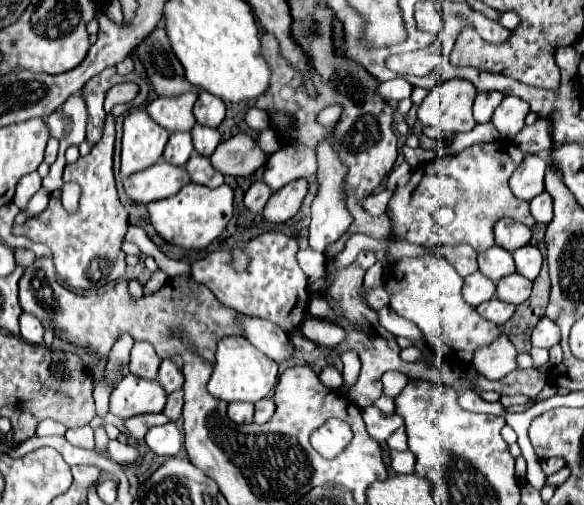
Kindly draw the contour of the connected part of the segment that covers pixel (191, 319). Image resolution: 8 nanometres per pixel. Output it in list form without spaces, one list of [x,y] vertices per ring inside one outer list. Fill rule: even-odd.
[[[31,244],[31,250],[35,252],[35,262],[31,264],[31,266],[27,266],[25,268],[25,272],[23,272],[23,276],[21,276],[21,280],[19,280],[19,302],[21,302],[21,308],[23,308],[23,312],[31,312],[31,314],[35,314],[41,322],[43,322],[43,326],[47,328],[47,326],[53,326],[53,330],[55,330],[55,334],[59,336],[61,334],[61,338],[63,340],[69,340],[69,342],[73,342],[73,344],[79,344],[79,346],[89,346],[89,348],[93,348],[93,350],[97,350],[101,356],[107,356],[109,354],[109,350],[111,350],[111,346],[115,344],[115,340],[123,334],[123,332],[129,332],[131,336],[133,336],[133,340],[149,340],[153,346],[155,346],[155,350],[157,350],[157,354],[159,354],[159,358],[173,358],[173,356],[177,356],[177,354],[181,354],[183,352],[183,342],[189,342],[189,344],[193,344],[195,348],[197,348],[197,352],[201,352],[201,356],[207,360],[207,362],[213,362],[215,360],[215,350],[217,350],[217,342],[221,340],[221,338],[225,338],[225,336],[241,336],[241,324],[239,324],[239,312],[237,310],[233,310],[233,308],[227,308],[227,306],[223,306],[219,300],[217,300],[217,296],[213,296],[213,292],[205,286],[205,284],[199,284],[199,282],[195,282],[193,278],[191,278],[191,274],[183,274],[183,276],[175,276],[173,280],[169,280],[161,290],[157,292],[157,294],[153,294],[153,296],[143,296],[141,300],[137,300],[137,302],[133,302],[131,298],[129,298],[128,293],[128,281],[120,281],[117,283],[117,286],[113,288],[113,290],[107,291],[107,294],[93,294],[93,296],[79,296],[79,294],[75,294],[75,292],[71,292],[71,290],[67,290],[67,288],[63,288],[59,282],[57,282],[57,274],[55,274],[55,266],[53,266],[53,254],[51,254],[51,250],[45,246],[45,244]],[[173,326],[179,326],[179,328],[183,328],[185,330],[185,340],[183,342],[179,342],[179,340],[175,340],[175,338],[171,338],[171,328]]]

